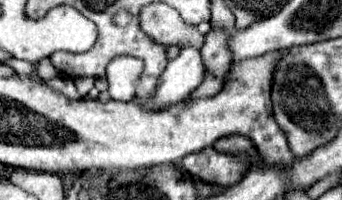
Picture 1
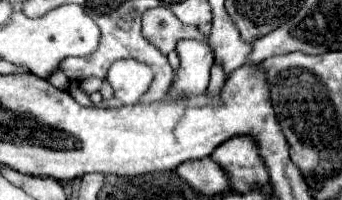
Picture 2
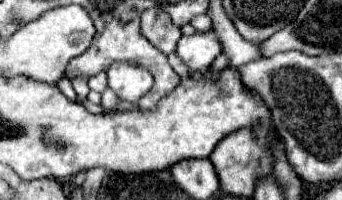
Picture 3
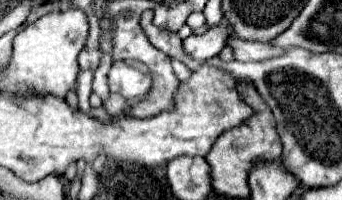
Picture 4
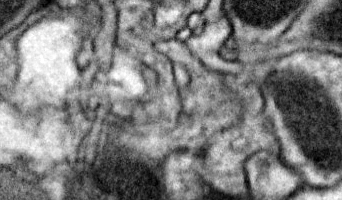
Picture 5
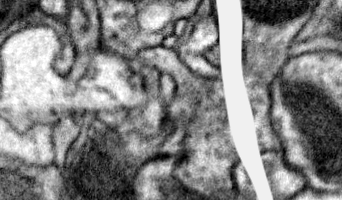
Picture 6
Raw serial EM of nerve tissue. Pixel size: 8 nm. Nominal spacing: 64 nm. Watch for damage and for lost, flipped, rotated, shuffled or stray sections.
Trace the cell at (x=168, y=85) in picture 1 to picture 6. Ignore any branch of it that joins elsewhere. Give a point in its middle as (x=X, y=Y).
(x=206, y=33)

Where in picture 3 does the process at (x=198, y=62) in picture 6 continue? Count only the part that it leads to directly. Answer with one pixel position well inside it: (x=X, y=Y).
(x=333, y=110)

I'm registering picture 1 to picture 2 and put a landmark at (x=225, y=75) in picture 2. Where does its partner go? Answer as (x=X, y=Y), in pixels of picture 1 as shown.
(x=220, y=69)

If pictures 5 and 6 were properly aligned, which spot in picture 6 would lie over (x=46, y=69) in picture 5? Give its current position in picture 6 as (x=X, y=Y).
(x=27, y=76)

